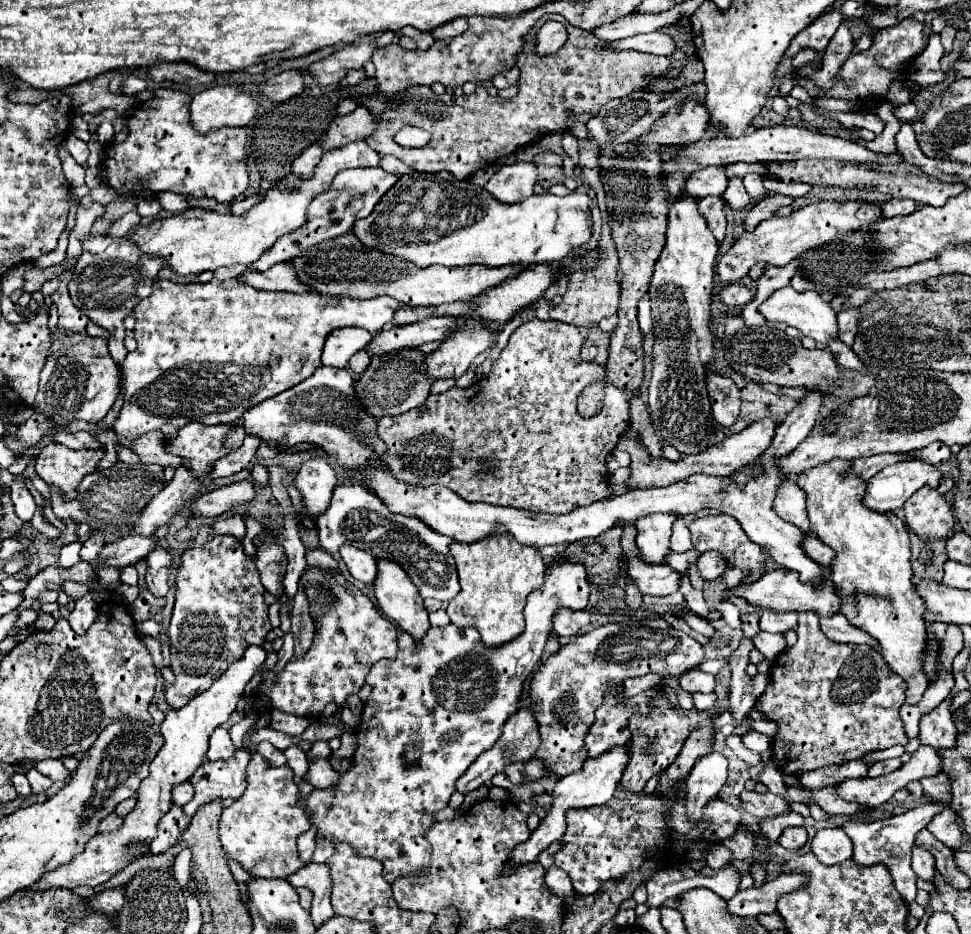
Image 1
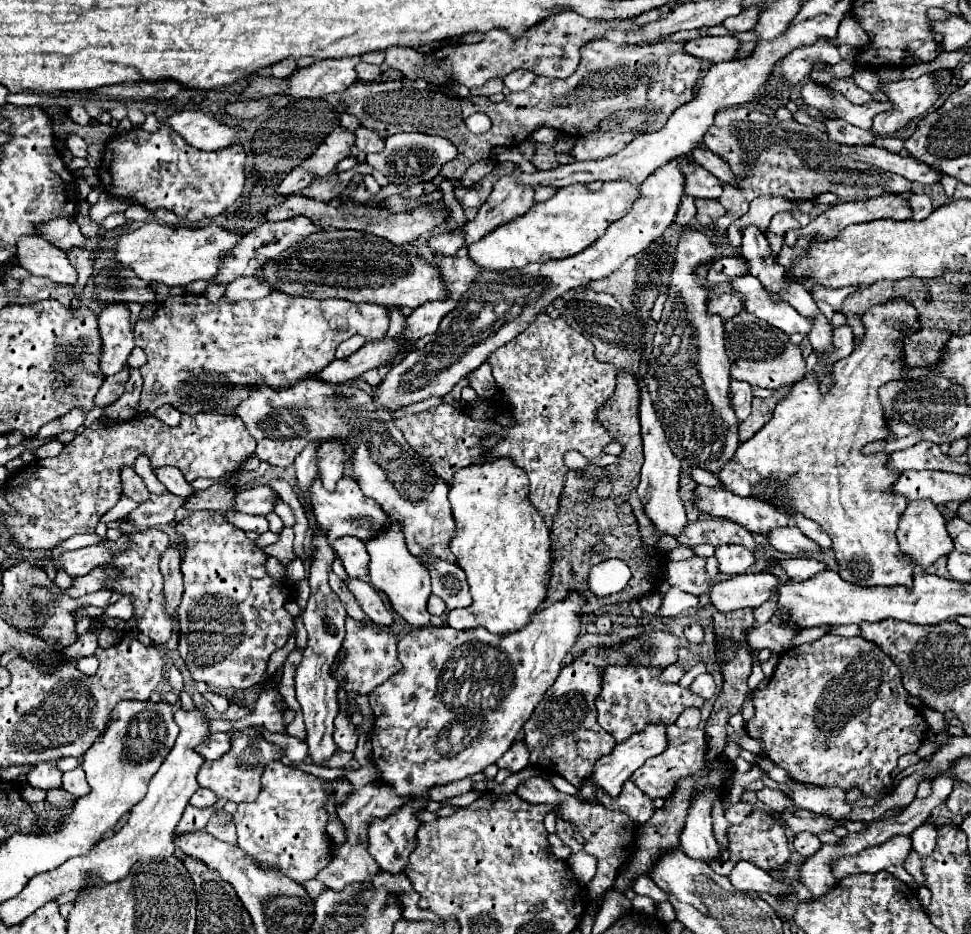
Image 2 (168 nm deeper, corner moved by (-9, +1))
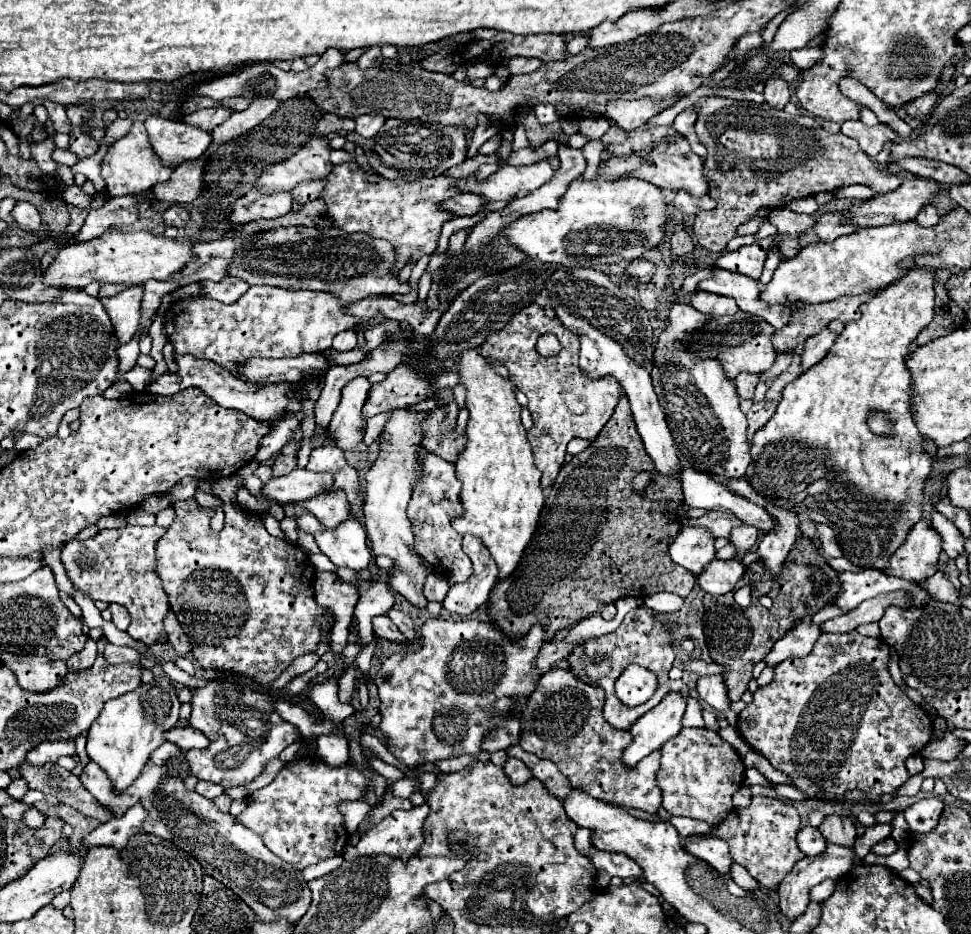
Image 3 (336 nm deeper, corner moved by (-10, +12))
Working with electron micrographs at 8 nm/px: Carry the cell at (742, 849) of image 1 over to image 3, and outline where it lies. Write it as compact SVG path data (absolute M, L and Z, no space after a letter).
M757 795L751 799L751 805L745 809L733 809L727 819L709 835L721 837L729 843L731 857L743 865L753 879L769 889L777 889L779 881L793 869L793 865L805 855L795 843L799 831L799 813L793 805L787 805L781 799Z

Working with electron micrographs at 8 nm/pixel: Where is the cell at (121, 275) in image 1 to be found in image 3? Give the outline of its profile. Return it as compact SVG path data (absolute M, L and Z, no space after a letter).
M17 201L15 209L11 211L11 215L15 217L15 221L19 223L19 227L27 233L39 233L45 225L39 209L35 209L35 205L25 203L25 201Z

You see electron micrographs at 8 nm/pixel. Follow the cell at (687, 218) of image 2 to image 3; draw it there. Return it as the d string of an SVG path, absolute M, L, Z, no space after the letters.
M685 223L675 225L673 237L671 237L671 253L673 253L673 257L683 257L691 249L693 249L693 243L691 243L689 233L685 231Z

